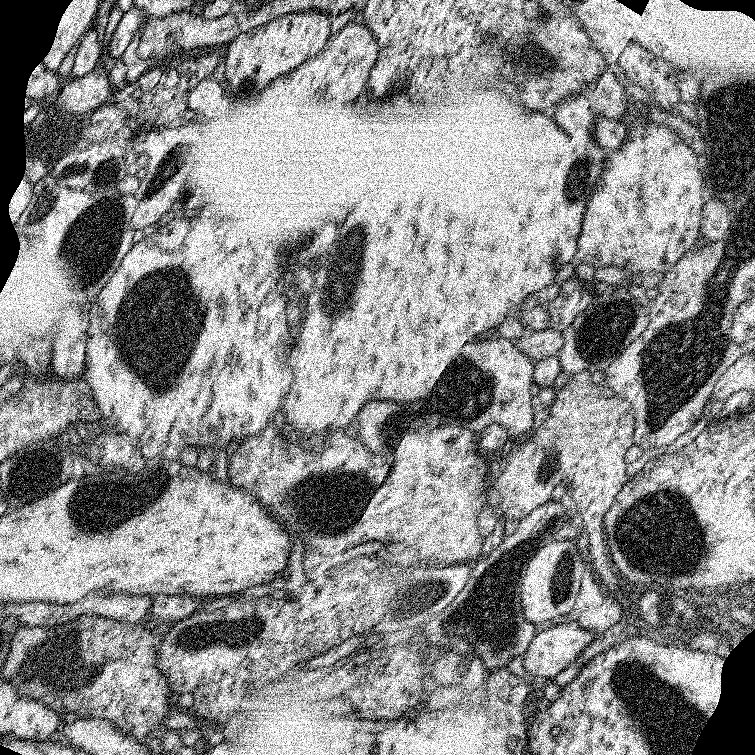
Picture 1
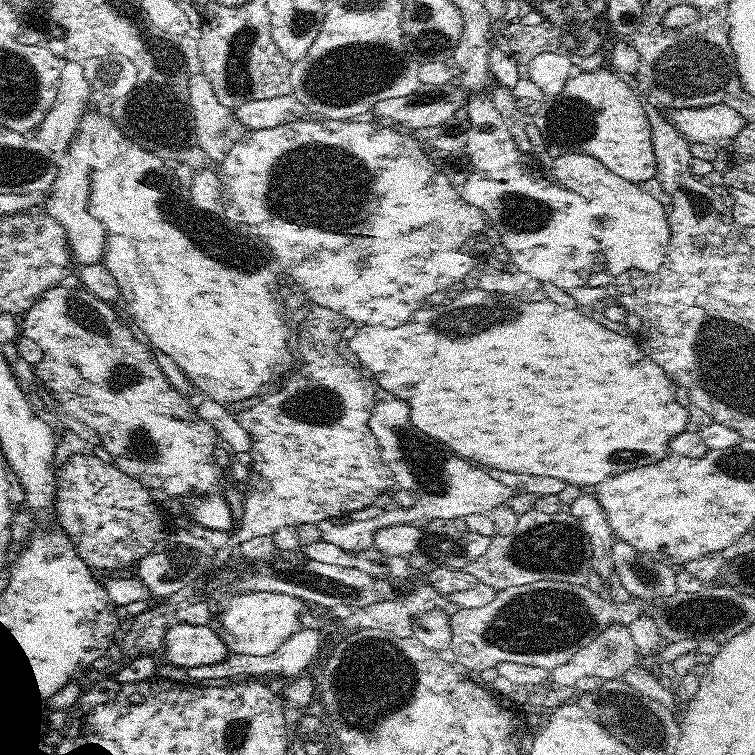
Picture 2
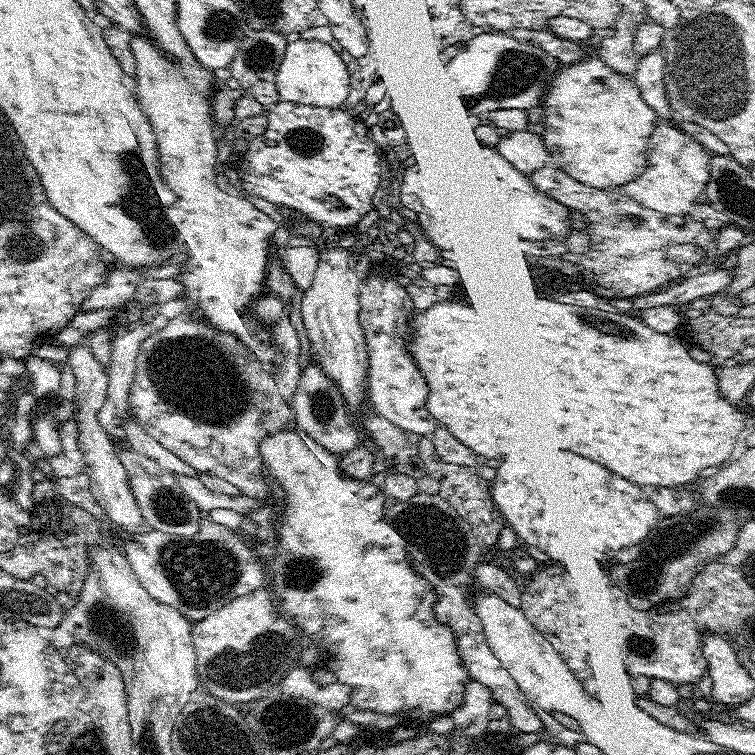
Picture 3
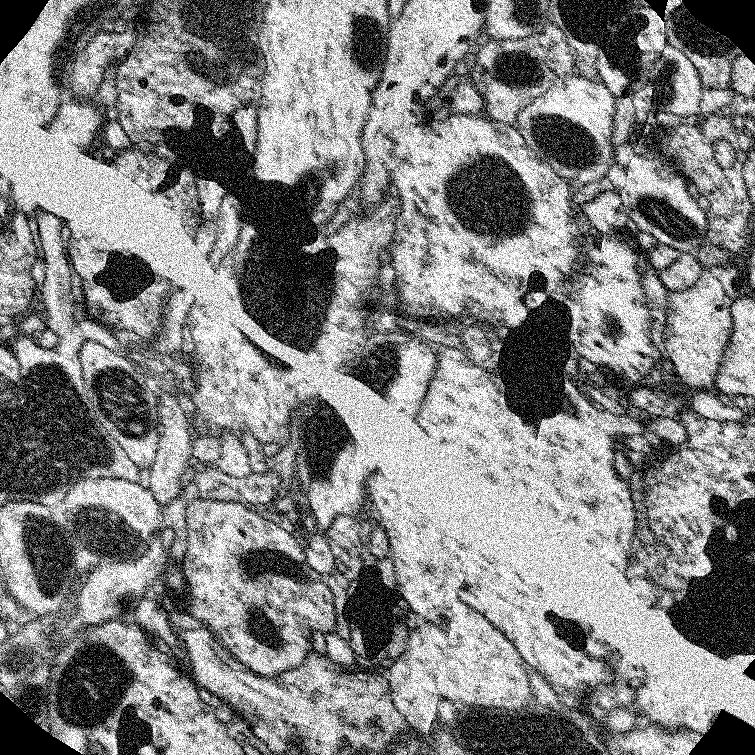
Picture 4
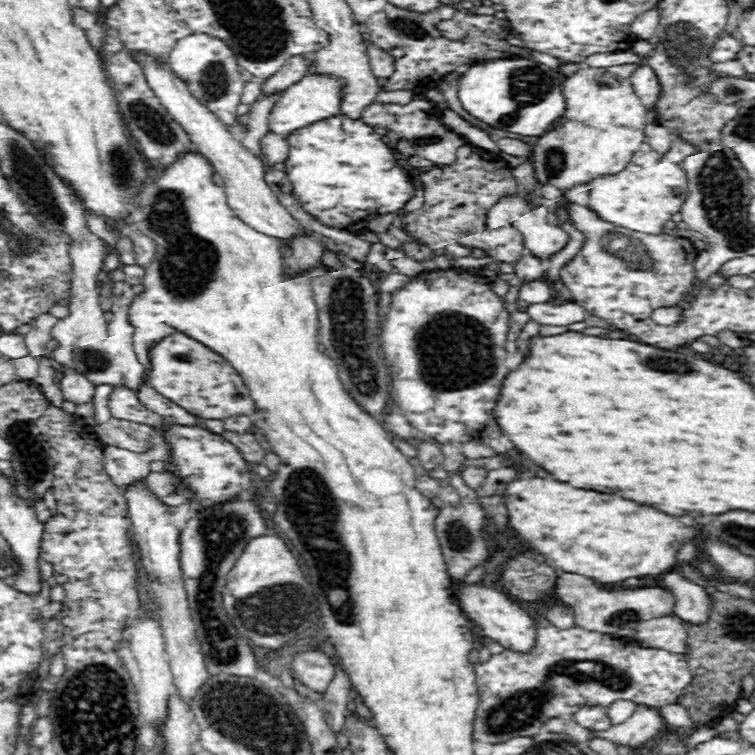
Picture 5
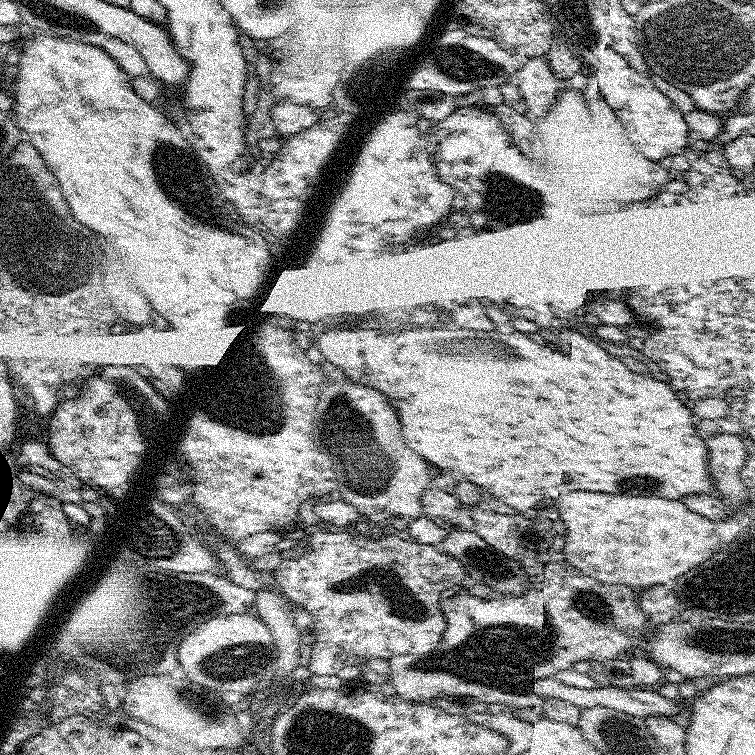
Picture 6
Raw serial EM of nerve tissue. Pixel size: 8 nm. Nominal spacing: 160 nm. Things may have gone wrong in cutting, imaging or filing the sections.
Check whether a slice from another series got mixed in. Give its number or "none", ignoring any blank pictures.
none

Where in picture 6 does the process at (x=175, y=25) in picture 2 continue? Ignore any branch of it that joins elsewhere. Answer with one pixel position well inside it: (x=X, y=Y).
(x=141, y=0)

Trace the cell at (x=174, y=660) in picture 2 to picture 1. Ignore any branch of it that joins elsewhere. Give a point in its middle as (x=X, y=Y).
(x=553, y=650)

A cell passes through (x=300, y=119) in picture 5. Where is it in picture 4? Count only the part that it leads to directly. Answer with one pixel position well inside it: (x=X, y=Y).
(x=569, y=127)

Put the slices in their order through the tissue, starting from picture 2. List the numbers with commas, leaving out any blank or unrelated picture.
2, 1, 6, 4, 3, 5

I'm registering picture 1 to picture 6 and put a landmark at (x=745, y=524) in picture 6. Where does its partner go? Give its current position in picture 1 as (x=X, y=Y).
(x=674, y=116)

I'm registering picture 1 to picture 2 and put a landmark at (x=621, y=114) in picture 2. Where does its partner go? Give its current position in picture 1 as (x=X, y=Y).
(x=262, y=41)

